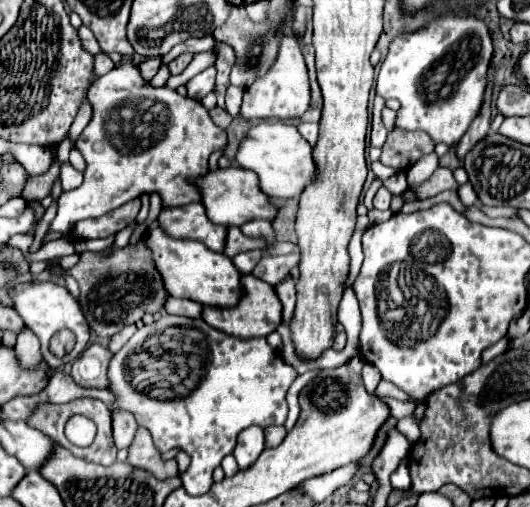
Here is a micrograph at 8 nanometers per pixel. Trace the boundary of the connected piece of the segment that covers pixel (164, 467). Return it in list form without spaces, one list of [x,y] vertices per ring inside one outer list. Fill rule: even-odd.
[[[145,428],[137,430],[137,436],[129,448],[127,462],[137,468],[145,468],[147,472],[159,478],[169,478],[179,474],[175,460],[167,460],[167,462],[161,460],[161,454],[157,452],[157,448],[153,448],[153,440],[149,432],[145,432]]]

